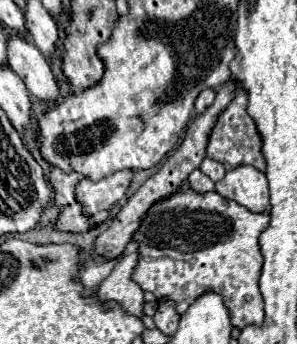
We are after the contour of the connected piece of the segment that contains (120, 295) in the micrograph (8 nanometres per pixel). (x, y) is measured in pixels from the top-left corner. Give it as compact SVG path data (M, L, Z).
M128 243L124 253L118 257L116 267L112 273L100 283L96 290L96 295L101 300L116 301L128 315L140 317L145 328L155 328L152 317L143 313L144 291L130 279L134 265L136 265L136 243Z

